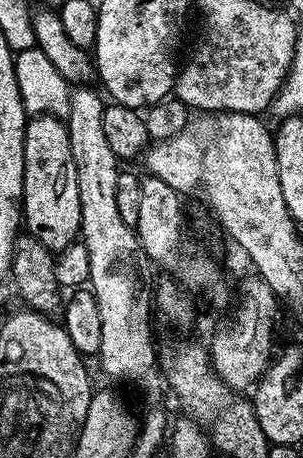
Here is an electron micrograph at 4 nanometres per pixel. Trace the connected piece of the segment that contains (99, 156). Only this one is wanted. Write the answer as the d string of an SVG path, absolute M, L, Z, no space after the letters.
M90 85L71 90L69 110L65 117L69 144L73 147L73 164L77 164L77 188L81 188L81 228L83 247L89 252L90 293L101 316L101 344L97 359L111 378L147 386L157 378L157 341L151 331L153 298L147 295L135 261L141 258L136 231L121 220L117 208L117 176L121 161L109 148L102 119L104 95Z

